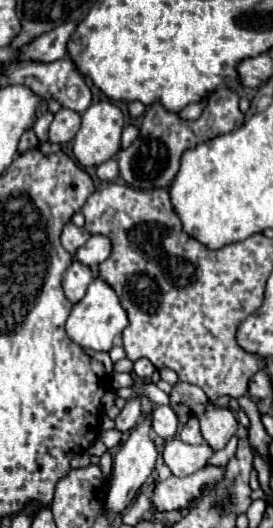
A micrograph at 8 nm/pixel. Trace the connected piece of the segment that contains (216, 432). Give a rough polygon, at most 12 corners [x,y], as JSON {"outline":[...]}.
{"outline":[[208,407],[200,431],[212,449],[224,449],[238,421],[226,407]]}

